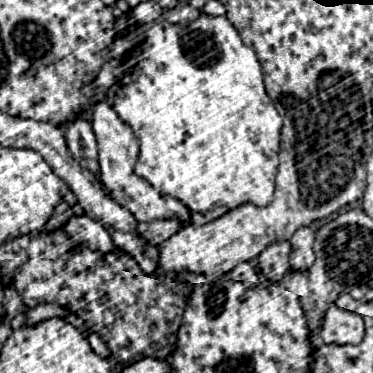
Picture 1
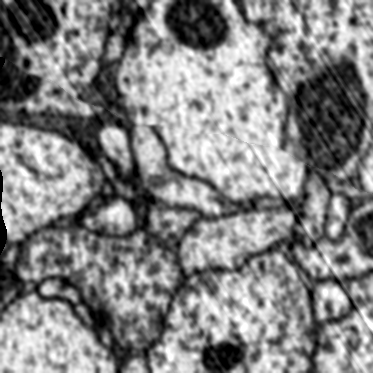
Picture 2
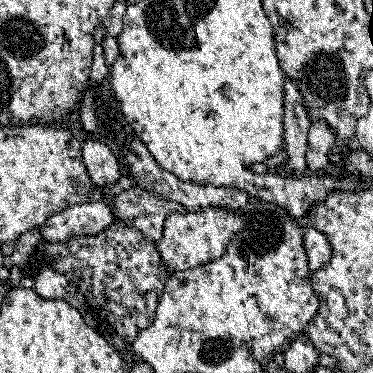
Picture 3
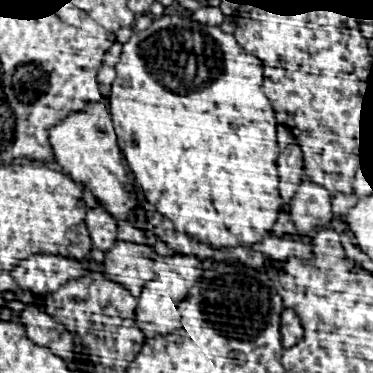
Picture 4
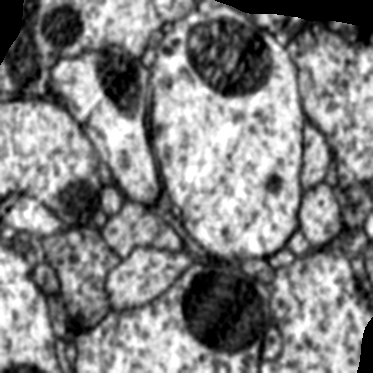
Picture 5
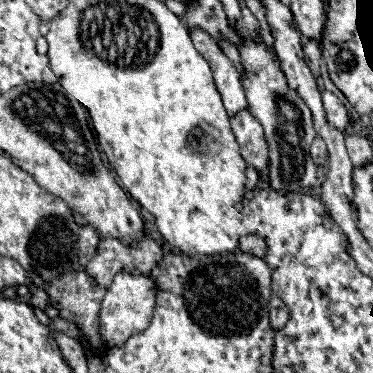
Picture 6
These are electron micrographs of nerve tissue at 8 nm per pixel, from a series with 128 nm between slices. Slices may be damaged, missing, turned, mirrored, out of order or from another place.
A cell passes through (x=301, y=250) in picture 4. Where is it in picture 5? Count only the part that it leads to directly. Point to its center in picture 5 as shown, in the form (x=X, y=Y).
(x=282, y=257)

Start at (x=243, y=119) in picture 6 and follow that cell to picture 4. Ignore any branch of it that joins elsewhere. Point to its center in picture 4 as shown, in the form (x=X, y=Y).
(x=311, y=210)

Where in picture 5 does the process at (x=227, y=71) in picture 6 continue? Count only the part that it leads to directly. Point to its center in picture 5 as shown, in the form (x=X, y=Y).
(x=318, y=156)

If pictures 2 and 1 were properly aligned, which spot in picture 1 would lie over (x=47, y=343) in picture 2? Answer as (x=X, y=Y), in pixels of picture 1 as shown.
(x=48, y=359)

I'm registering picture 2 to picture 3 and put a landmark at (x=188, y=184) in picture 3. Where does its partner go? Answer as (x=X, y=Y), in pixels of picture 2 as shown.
(x=203, y=195)

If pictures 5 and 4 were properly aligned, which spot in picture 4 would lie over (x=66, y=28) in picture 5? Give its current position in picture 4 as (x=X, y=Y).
(x=27, y=85)

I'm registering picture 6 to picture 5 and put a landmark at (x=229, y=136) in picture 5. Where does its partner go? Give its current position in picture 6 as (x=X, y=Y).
(x=148, y=109)

